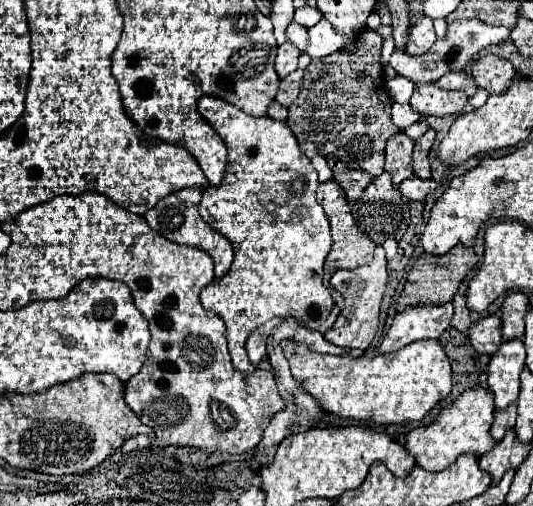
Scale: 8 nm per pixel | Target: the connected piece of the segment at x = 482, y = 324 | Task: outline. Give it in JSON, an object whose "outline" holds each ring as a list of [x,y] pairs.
{"outline":[[[491,314],[491,316],[483,316],[479,318],[467,334],[471,346],[481,352],[481,354],[493,354],[497,352],[497,348],[503,344],[501,338],[501,320],[499,316]]]}

